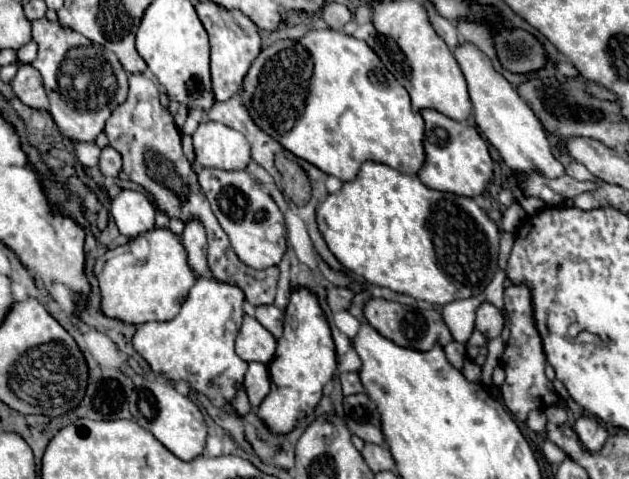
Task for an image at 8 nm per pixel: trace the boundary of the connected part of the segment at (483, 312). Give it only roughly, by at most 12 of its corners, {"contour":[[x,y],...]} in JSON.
{"contour":[[491,302],[477,308],[475,330],[501,334],[503,318]]}

